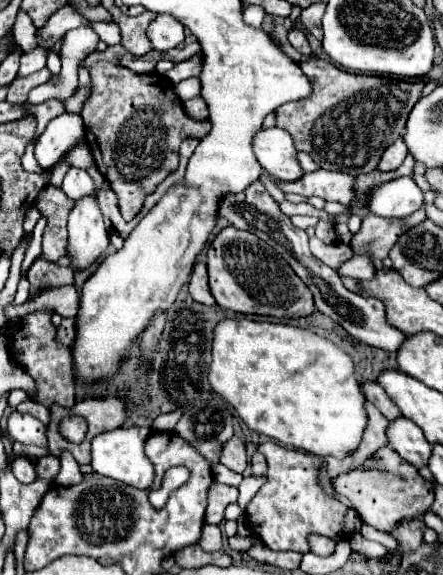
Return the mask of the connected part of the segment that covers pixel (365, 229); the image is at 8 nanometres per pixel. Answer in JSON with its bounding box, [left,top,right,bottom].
[351,203,427,259]

